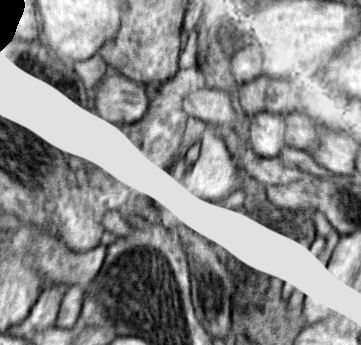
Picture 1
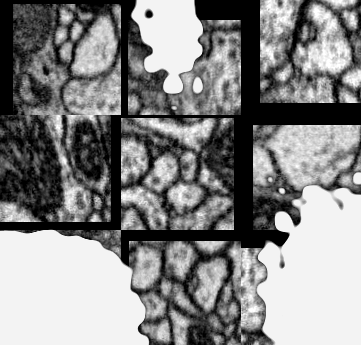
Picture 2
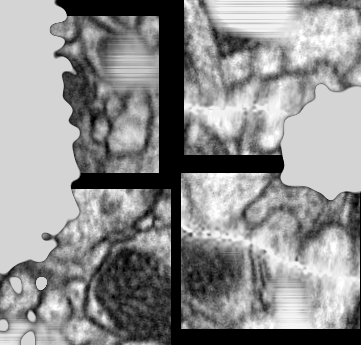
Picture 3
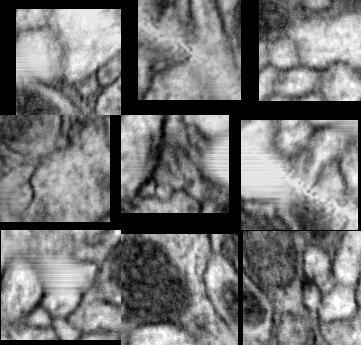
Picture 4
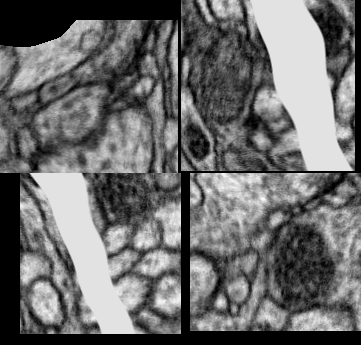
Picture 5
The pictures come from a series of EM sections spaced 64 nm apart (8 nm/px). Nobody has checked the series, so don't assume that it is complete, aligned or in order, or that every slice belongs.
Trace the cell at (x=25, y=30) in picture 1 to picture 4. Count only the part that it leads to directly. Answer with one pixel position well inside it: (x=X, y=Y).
(x=39, y=50)

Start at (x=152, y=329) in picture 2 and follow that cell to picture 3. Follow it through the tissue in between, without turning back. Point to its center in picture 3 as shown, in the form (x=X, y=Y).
(x=74, y=50)

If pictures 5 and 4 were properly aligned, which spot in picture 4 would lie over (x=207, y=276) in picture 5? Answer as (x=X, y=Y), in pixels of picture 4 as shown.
(x=29, y=291)

